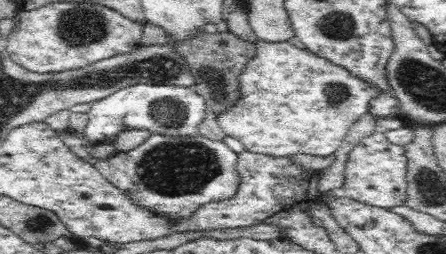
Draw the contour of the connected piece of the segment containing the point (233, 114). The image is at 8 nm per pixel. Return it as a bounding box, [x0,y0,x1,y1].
[215,40,383,157]

